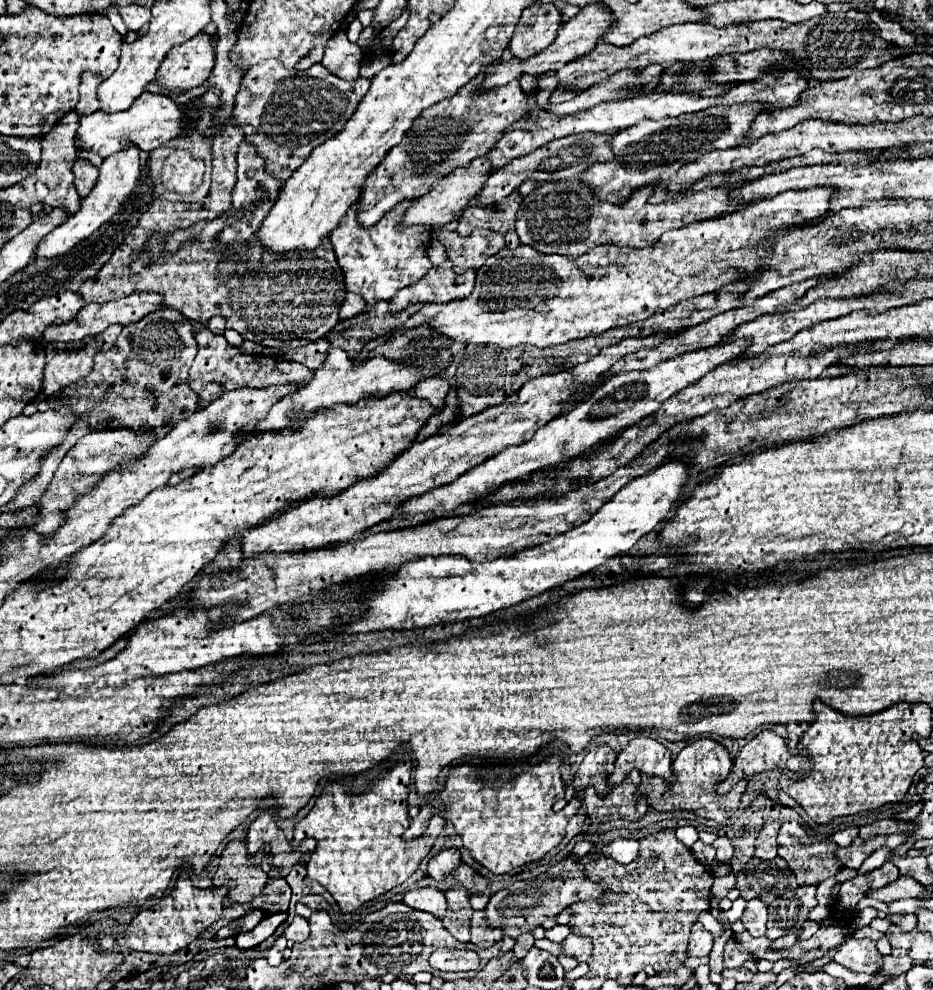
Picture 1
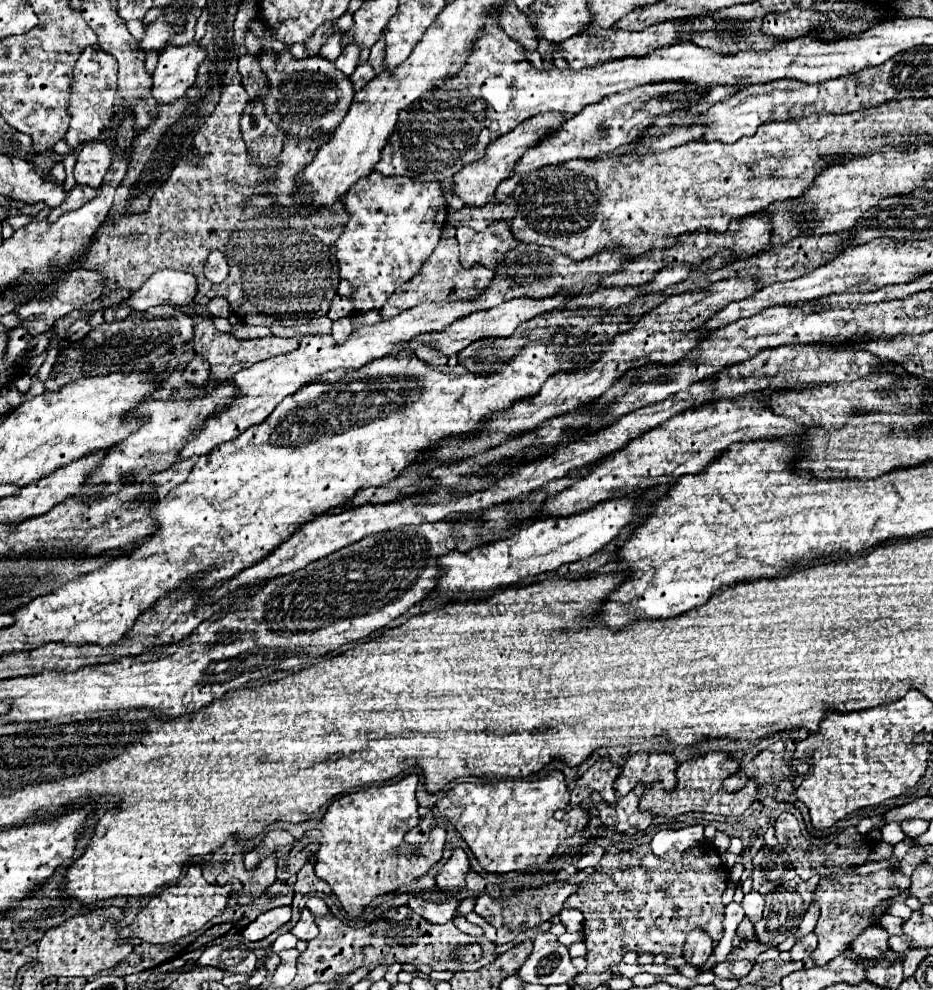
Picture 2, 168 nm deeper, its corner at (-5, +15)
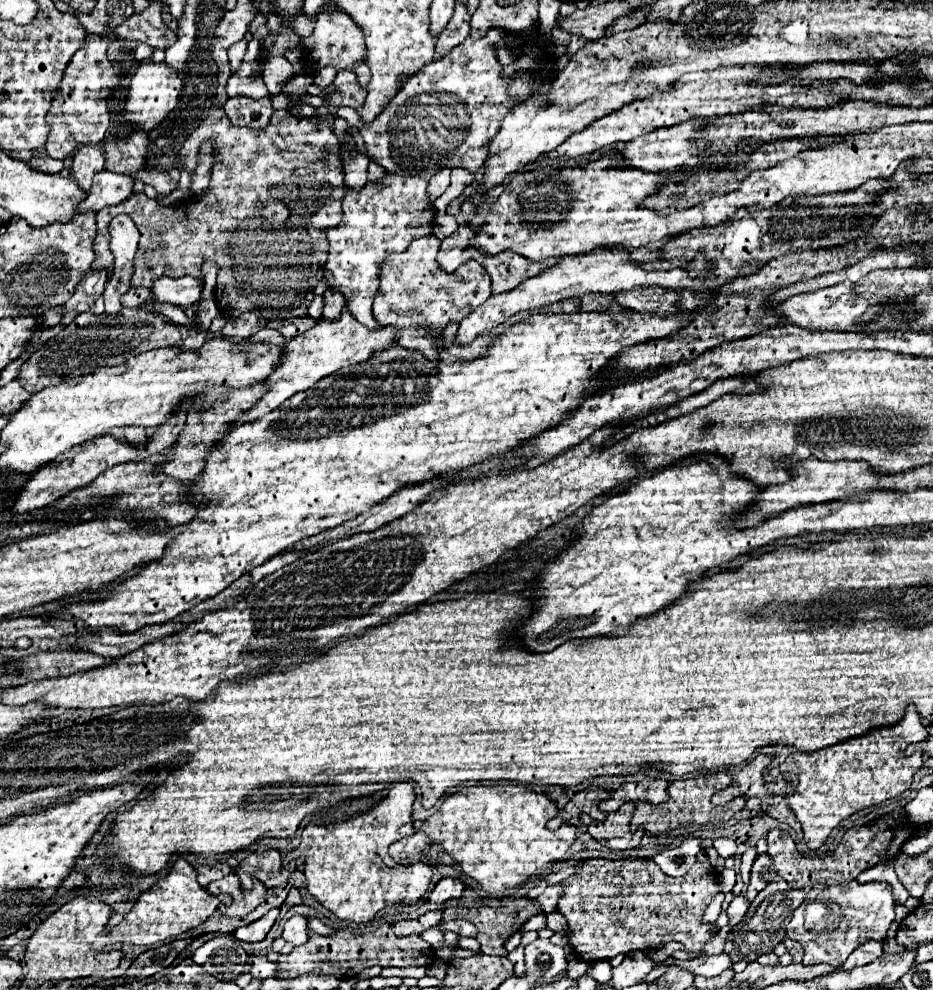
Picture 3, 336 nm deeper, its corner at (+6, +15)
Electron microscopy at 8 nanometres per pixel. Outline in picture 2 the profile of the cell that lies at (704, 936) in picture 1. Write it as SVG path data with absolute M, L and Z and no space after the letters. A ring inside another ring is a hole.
M695 928L683 944L683 956L687 958L687 964L693 964L695 968L701 968L711 952L713 952L713 940L707 930Z

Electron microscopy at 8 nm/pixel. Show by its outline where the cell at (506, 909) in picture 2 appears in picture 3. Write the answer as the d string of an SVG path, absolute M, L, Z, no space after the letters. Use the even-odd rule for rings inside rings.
M518 898L518 900L510 900L508 904L498 906L498 908L490 908L490 906L480 906L480 908L448 906L448 908L444 908L444 912L442 912L442 920L448 922L448 920L458 920L458 918L462 918L462 920L472 922L472 924L478 928L476 940L480 942L482 952L484 952L484 954L496 954L496 956L500 954L500 956L506 956L508 952L504 950L504 942L506 942L514 932L518 932L518 930L524 926L524 922L526 922L528 918L532 918L534 914L540 914L538 902L536 902L536 900L528 900L528 898Z

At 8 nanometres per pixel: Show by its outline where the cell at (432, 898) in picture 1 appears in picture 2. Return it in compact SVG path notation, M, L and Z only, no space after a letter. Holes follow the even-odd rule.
M413 894L411 900L409 900L409 906L411 906L413 912L423 916L425 920L429 920L433 924L445 924L457 914L459 900L453 898L453 896L447 896L441 902L431 902L431 900L425 900L419 894Z

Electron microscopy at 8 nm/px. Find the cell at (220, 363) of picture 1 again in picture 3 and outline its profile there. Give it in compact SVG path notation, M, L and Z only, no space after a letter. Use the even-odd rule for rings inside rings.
M262 328L258 334L254 334L252 338L248 338L248 342L266 342L266 344L278 344L278 346L284 346L288 340L286 340L278 330Z

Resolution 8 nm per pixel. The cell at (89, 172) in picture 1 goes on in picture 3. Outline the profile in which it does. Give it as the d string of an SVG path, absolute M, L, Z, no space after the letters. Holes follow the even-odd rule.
M84 144L74 152L72 162L72 178L80 184L80 188L88 190L92 186L92 176L104 168L104 154L98 146Z

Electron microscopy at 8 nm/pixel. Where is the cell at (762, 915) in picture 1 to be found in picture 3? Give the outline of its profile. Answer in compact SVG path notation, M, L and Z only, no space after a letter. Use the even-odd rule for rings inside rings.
M736 896L736 898L730 902L728 910L726 910L726 914L728 914L728 918L730 918L730 926L736 926L736 924L744 918L746 910L748 910L748 902L746 902L742 896Z

